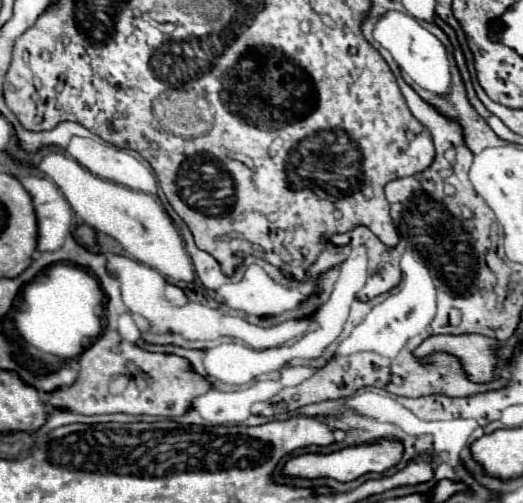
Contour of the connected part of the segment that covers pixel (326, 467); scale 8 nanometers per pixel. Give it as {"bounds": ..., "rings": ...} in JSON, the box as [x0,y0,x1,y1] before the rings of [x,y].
{"bounds":[283,440,403,482],"rings":[[[379,440],[375,444],[365,444],[365,446],[351,446],[351,448],[343,448],[339,452],[333,452],[333,454],[303,454],[303,456],[297,456],[297,458],[291,458],[283,472],[287,476],[303,476],[303,478],[335,478],[339,482],[351,482],[367,472],[385,472],[387,468],[395,466],[399,460],[401,460],[401,454],[403,454],[403,446],[395,440]]]}

